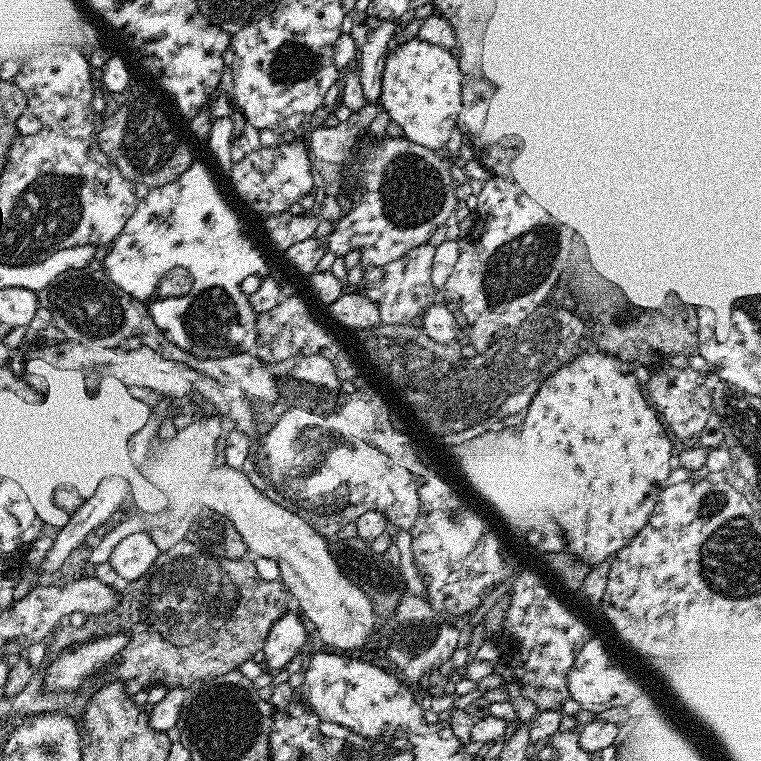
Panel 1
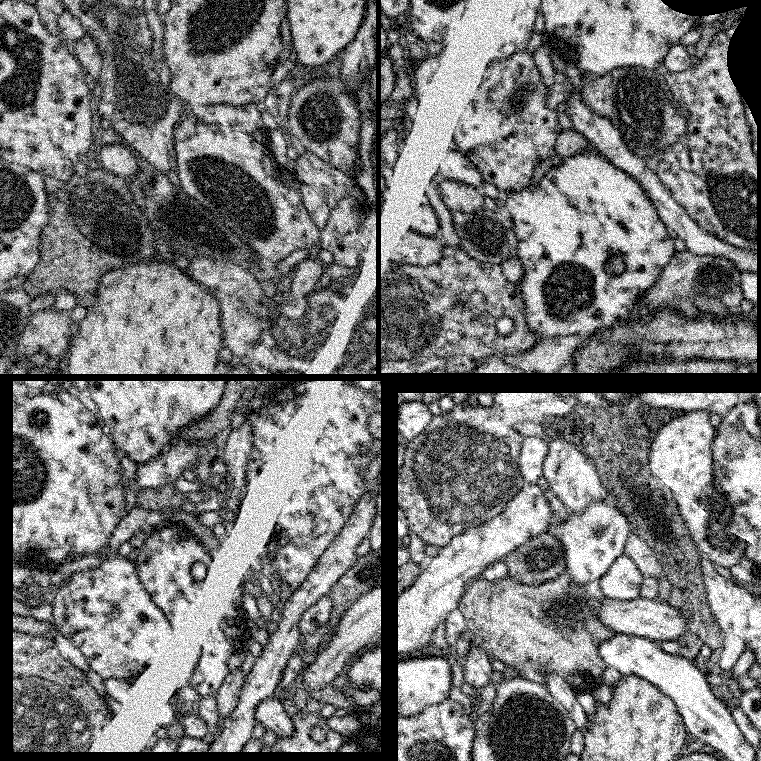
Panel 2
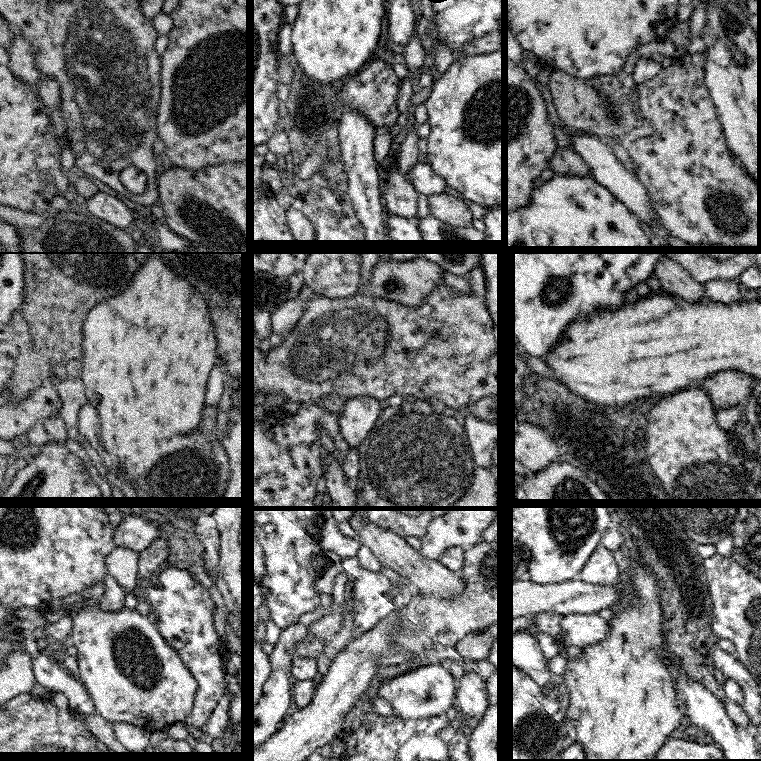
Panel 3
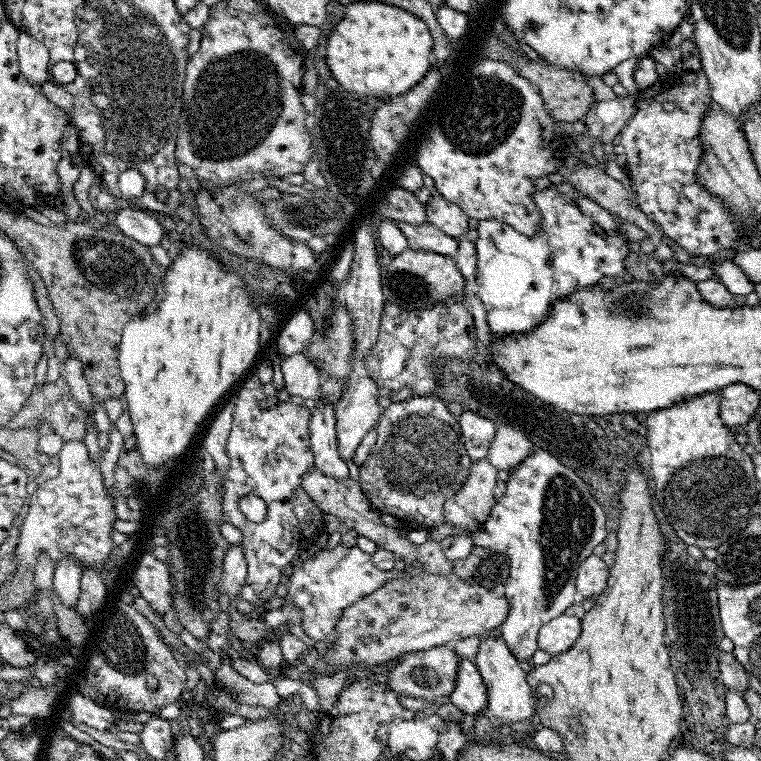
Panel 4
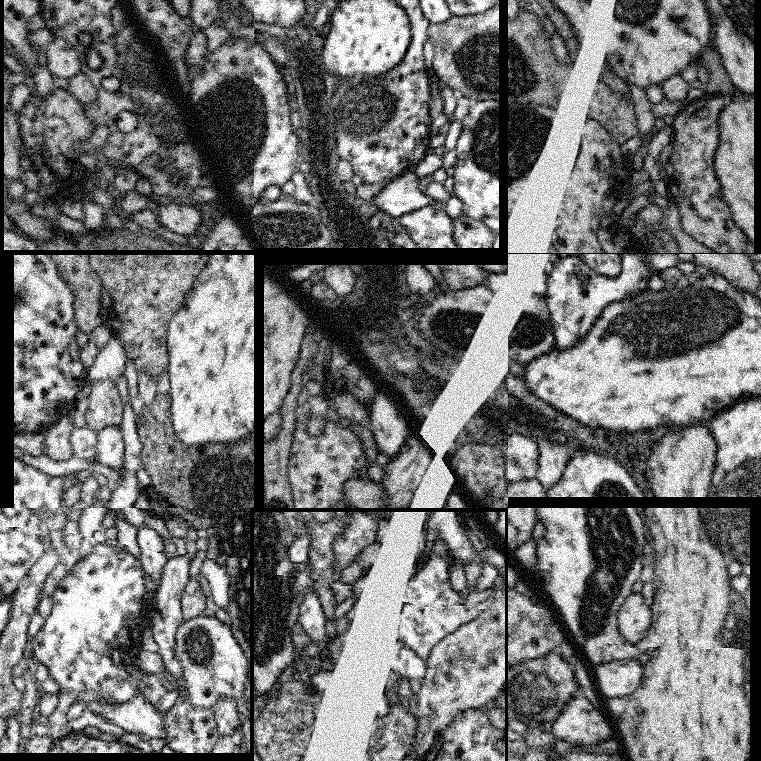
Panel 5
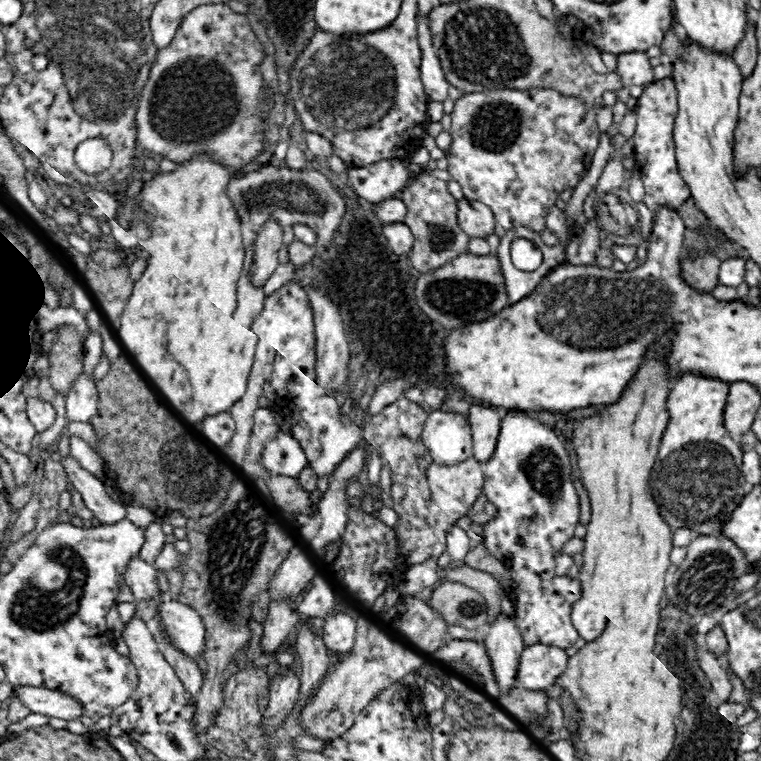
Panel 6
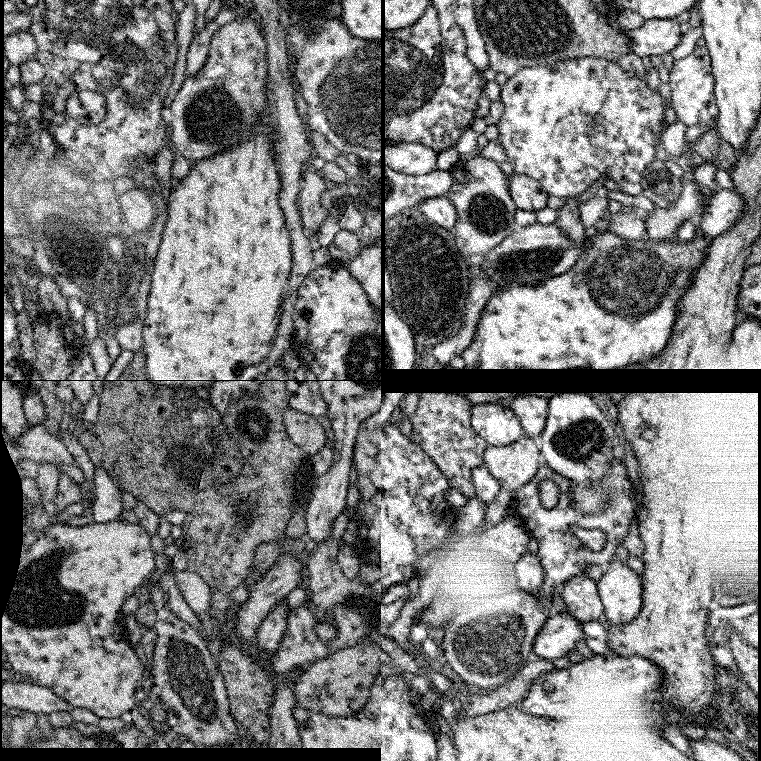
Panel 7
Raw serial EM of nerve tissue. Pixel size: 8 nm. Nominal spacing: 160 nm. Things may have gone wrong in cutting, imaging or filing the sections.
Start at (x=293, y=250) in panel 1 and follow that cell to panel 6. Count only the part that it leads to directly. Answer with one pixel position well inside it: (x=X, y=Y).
(x=475, y=218)

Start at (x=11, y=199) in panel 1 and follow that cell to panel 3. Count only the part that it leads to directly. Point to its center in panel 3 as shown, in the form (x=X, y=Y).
(x=702, y=197)

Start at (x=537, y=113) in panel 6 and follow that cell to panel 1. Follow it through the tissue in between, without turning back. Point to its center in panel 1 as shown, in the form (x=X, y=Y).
(x=267, y=181)

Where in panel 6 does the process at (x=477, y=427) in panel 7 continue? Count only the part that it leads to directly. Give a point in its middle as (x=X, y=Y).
(x=447, y=437)

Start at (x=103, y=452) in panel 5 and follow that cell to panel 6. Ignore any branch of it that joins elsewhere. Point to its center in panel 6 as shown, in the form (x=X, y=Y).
(x=83, y=404)

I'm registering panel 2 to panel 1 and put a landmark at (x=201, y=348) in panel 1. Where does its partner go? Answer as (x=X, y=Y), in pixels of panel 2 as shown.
(x=584, y=330)

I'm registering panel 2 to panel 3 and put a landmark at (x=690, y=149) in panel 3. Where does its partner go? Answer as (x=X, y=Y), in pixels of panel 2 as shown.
(x=706, y=143)

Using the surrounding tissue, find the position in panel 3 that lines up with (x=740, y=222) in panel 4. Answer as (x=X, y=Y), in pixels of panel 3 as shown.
(x=736, y=214)

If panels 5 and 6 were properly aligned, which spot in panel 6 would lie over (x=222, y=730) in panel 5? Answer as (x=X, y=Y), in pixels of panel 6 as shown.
(x=191, y=724)

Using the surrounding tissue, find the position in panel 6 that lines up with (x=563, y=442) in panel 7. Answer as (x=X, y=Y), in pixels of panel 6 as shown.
(x=507, y=454)

